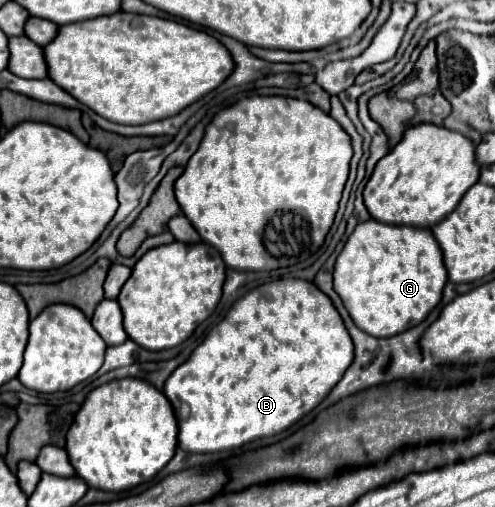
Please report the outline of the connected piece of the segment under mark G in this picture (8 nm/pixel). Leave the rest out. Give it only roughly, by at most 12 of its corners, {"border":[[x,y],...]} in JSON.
{"border":[[354,228],[334,290],[356,326],[394,336],[440,302],[430,228]]}

